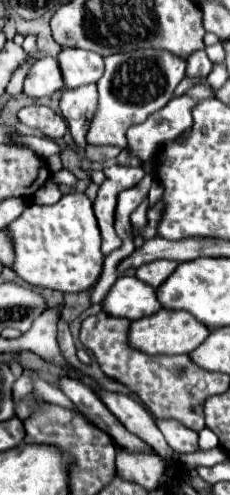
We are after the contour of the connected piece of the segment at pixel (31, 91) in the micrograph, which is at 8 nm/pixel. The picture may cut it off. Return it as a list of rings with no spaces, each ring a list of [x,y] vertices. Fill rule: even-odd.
[[[54,56],[40,58],[30,68],[24,82],[24,92],[32,98],[50,96],[60,88],[64,88],[64,82],[62,82],[62,72],[58,70],[58,58]]]

